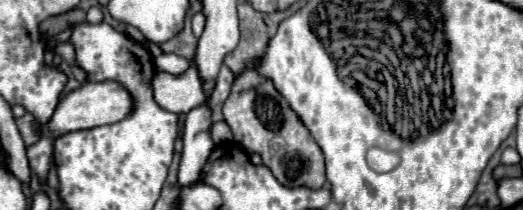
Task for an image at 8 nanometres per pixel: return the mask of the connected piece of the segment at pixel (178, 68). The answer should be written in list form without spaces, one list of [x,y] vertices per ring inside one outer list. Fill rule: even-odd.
[[[164,53],[164,55],[154,59],[154,65],[156,65],[158,71],[166,71],[166,73],[172,73],[172,75],[182,75],[190,67],[190,61],[178,57],[178,55],[172,55],[172,53]]]

